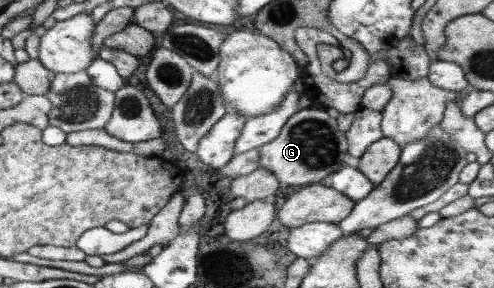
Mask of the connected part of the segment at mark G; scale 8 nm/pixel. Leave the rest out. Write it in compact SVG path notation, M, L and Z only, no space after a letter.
M308 107L299 109L296 114L293 114L286 121L280 134L272 142L267 142L258 149L260 155L259 166L274 173L280 182L286 182L288 186L320 182L322 178L326 178L329 174L347 165L344 162L344 158L348 155L348 143L345 131L339 129L337 118L332 118L326 110L318 110L317 108Z

